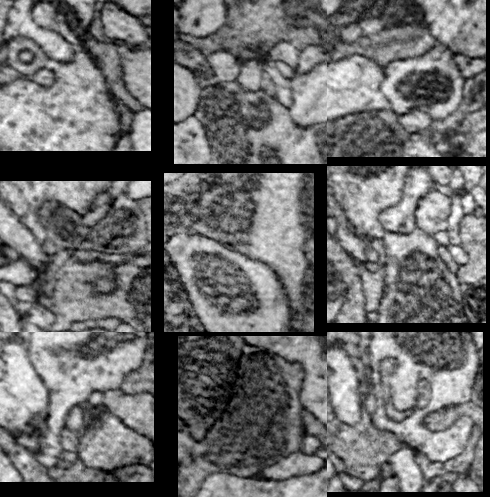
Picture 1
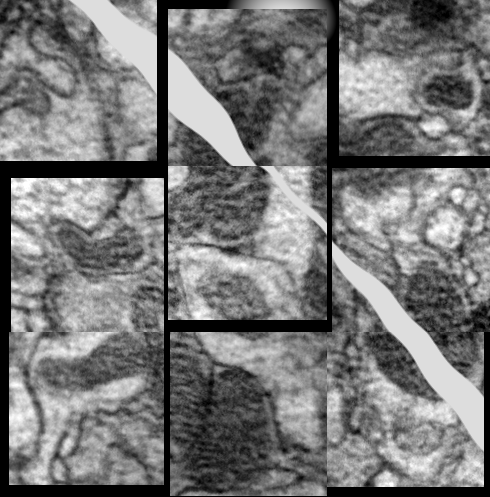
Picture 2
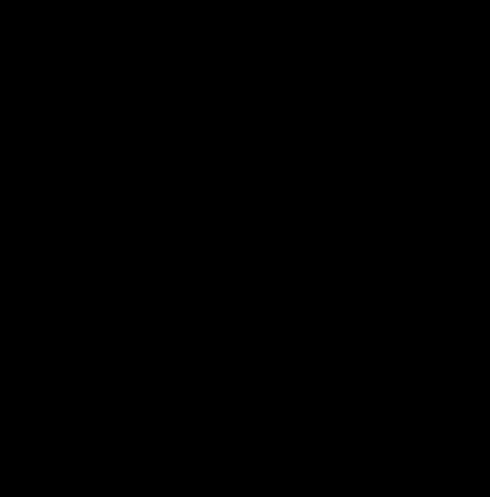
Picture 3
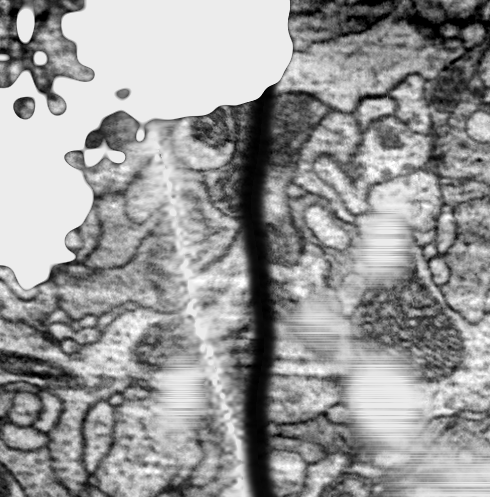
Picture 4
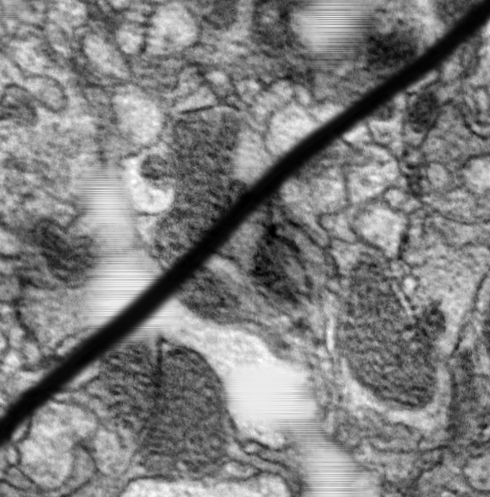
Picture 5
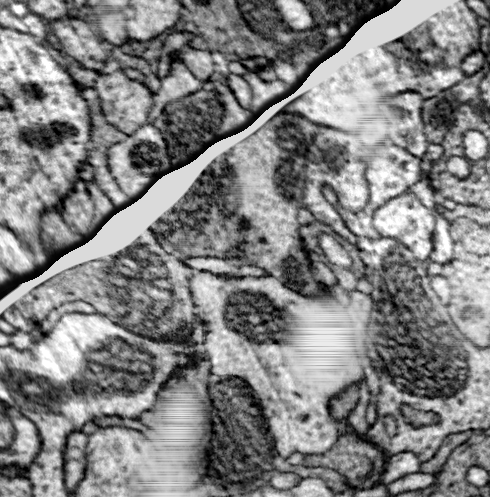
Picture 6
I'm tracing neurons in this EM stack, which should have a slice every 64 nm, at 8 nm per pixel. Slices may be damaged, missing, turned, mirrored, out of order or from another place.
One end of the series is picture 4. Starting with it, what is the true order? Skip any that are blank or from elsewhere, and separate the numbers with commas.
4, 6, 5, 2, 1

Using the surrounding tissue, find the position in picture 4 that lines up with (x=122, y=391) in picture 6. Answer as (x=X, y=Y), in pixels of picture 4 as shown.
(x=154, y=376)

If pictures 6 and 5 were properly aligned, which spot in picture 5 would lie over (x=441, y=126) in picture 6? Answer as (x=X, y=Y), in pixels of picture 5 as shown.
(x=421, y=126)

